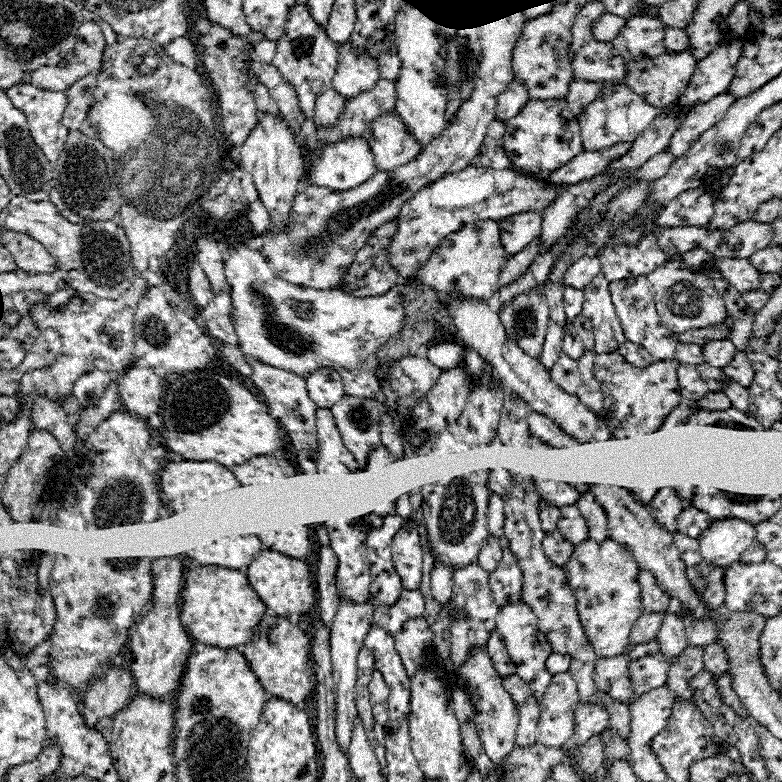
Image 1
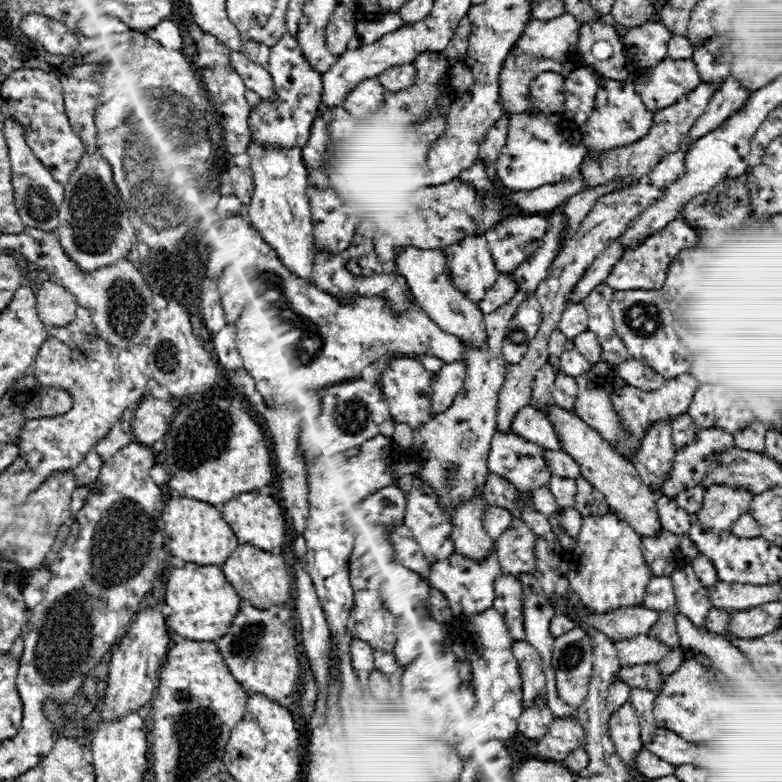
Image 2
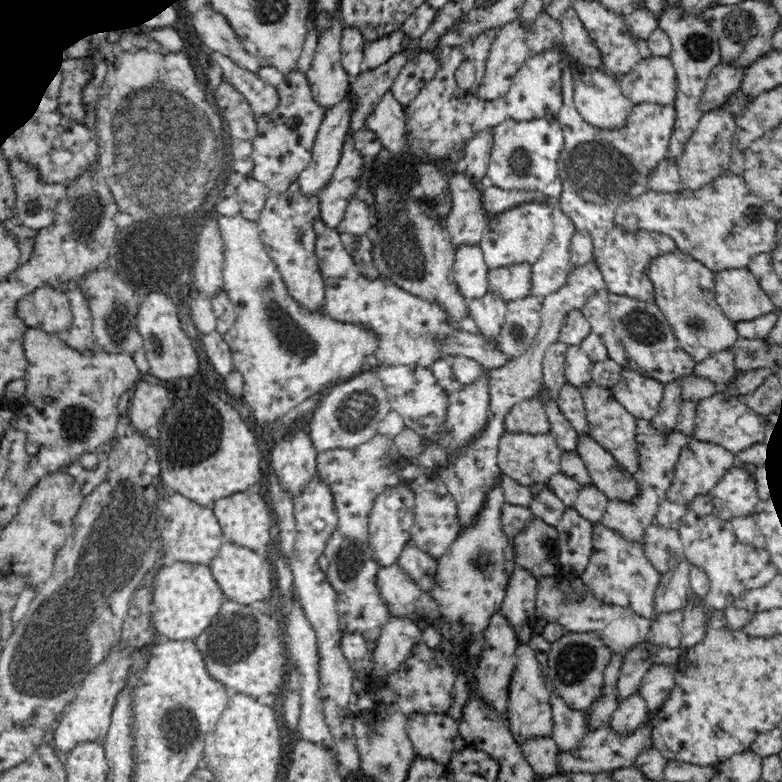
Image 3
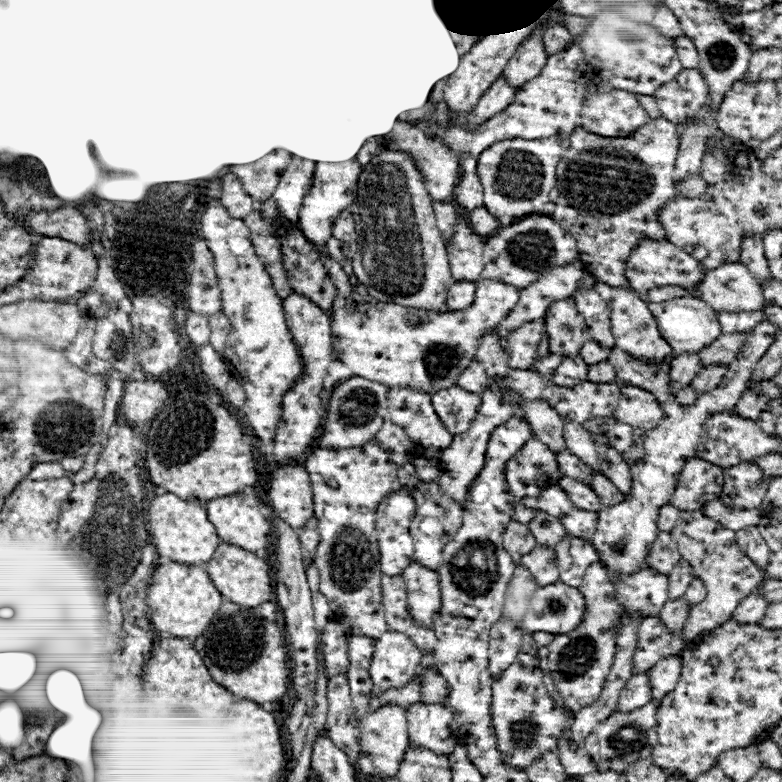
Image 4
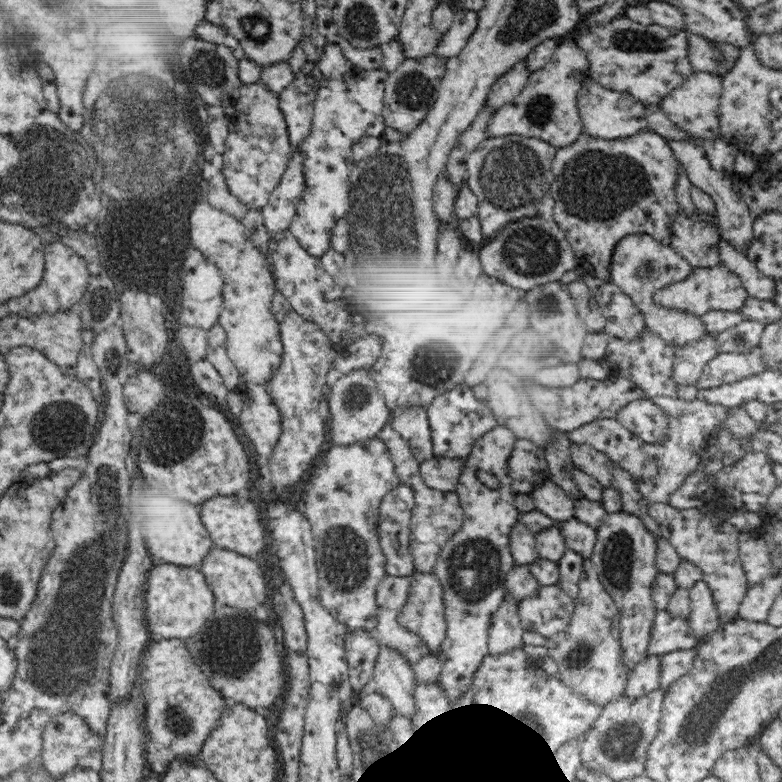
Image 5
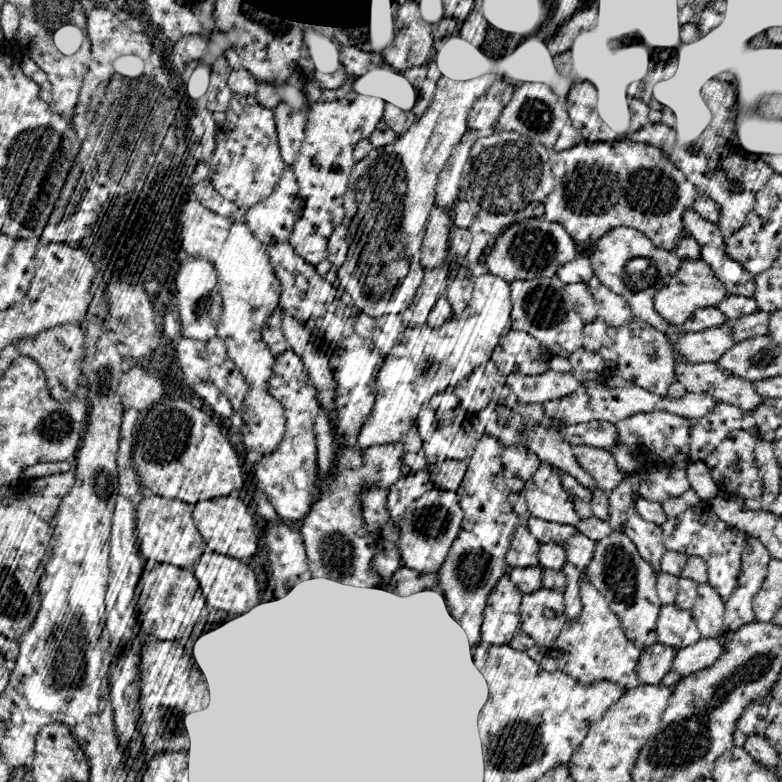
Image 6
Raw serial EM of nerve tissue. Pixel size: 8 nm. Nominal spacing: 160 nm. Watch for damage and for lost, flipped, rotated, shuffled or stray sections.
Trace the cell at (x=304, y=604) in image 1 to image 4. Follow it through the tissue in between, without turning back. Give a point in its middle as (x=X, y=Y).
(x=243, y=579)

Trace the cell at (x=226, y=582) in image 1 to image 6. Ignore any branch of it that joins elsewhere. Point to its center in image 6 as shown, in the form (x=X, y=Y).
(x=171, y=605)

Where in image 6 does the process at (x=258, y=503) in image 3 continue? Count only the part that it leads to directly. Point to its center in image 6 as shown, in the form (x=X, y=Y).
(x=229, y=528)

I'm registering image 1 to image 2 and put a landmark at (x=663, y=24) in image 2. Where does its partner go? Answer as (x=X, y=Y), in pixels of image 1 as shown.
(x=662, y=15)

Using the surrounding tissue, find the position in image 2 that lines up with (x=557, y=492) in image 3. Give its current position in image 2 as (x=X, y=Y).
(x=550, y=498)

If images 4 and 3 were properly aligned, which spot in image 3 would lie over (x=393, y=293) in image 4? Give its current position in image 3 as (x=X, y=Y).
(x=394, y=285)

